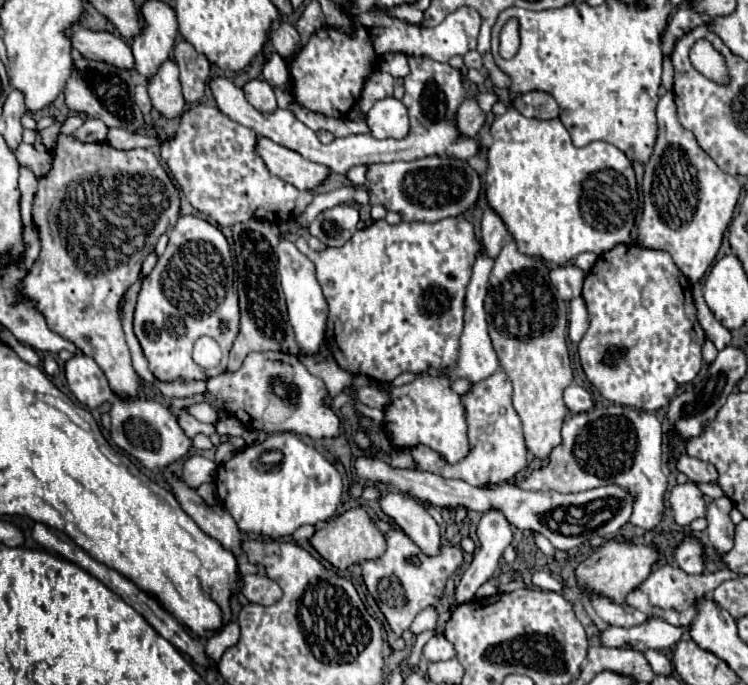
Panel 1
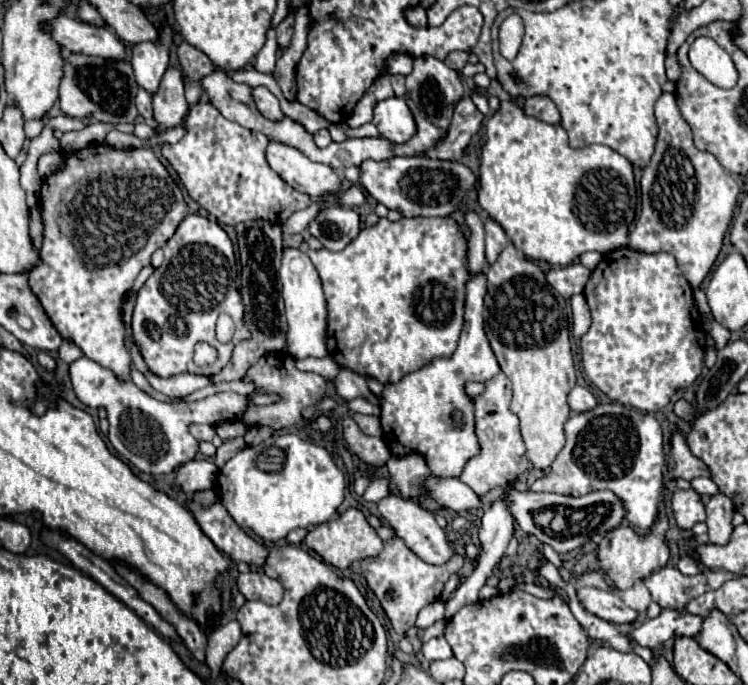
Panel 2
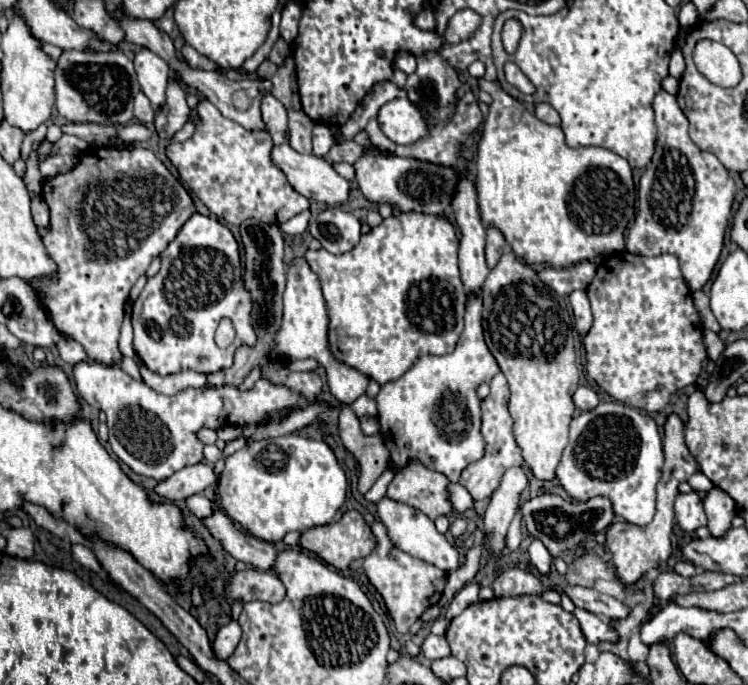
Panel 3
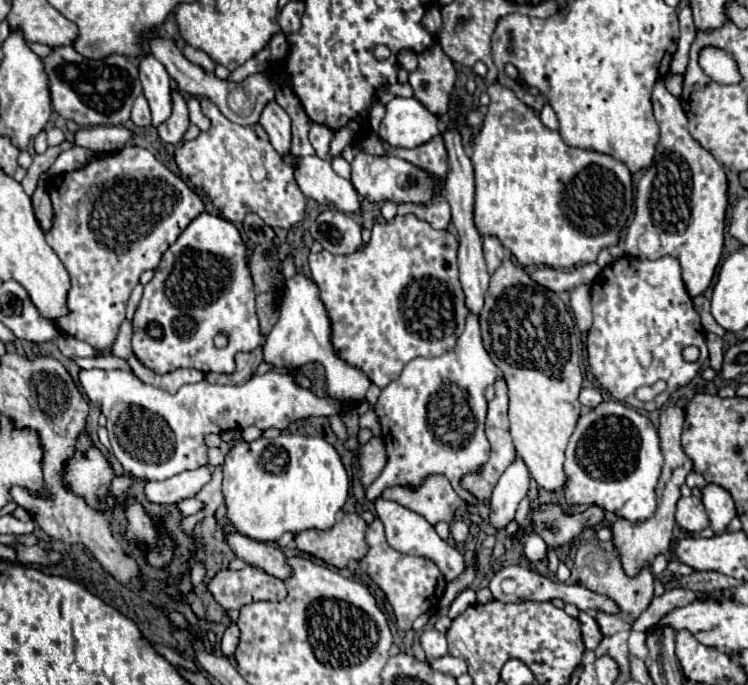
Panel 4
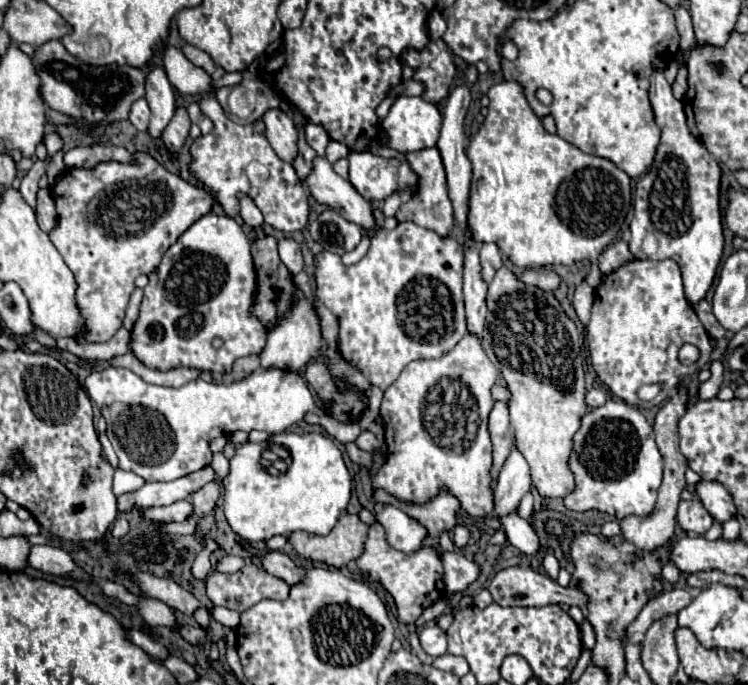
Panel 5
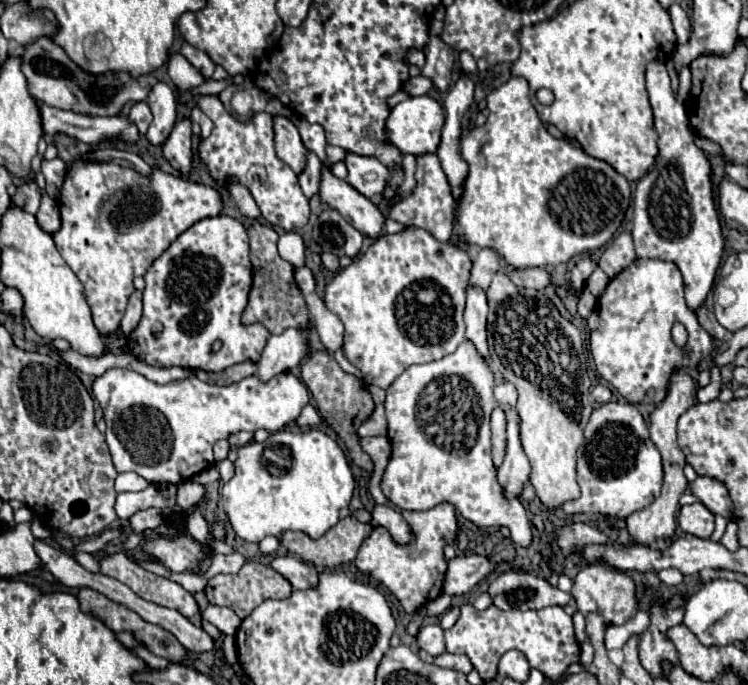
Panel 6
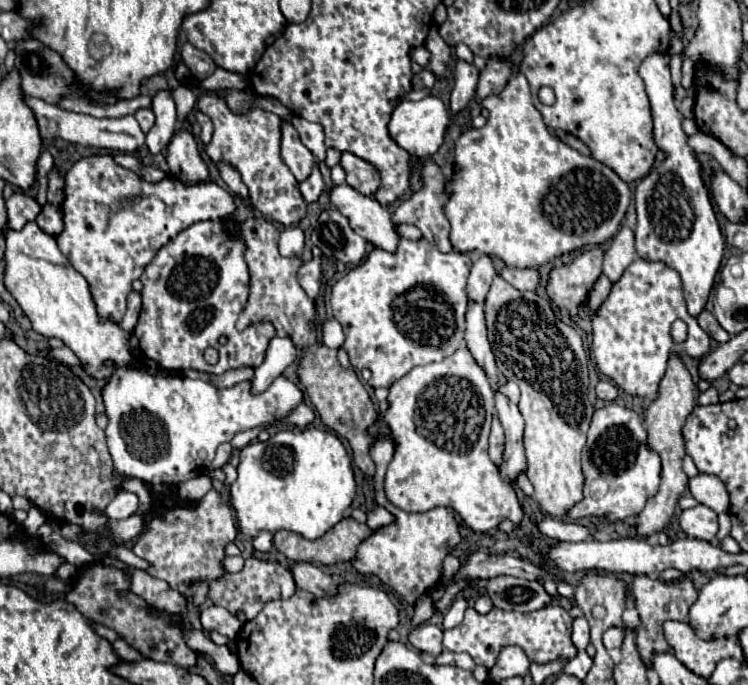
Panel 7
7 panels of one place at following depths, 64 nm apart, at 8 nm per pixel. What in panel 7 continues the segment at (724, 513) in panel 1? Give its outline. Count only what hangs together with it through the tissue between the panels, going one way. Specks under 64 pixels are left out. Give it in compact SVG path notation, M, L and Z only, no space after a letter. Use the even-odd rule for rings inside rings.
M698 474L696 478L690 480L688 484L690 494L704 506L712 508L714 512L728 512L730 500L728 500L728 490L722 484L720 478L710 476L710 474Z

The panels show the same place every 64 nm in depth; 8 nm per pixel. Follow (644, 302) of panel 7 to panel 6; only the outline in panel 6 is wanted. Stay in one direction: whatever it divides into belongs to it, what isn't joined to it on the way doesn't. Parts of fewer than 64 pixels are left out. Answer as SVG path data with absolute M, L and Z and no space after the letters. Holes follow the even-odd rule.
M634 260L608 282L588 318L588 328L590 354L598 374L632 404L656 406L664 400L674 372L686 372L702 362L702 326L694 310L686 306L682 274L674 262ZM676 322L686 326L688 356L672 340L670 330ZM648 388L656 390L654 398L646 396Z

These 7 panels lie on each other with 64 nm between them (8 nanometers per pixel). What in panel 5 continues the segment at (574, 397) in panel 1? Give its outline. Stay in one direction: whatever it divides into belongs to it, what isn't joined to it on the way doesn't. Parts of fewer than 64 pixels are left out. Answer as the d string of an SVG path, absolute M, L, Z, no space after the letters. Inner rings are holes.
M592 388L592 390L586 392L586 398L584 400L586 400L588 406L596 408L596 406L602 406L606 402L606 394L604 394L602 388Z

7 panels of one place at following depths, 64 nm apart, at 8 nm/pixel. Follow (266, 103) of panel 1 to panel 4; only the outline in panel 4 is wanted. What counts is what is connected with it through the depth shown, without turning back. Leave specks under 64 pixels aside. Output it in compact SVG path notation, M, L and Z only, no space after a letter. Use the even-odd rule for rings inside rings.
M276 102L266 104L266 108L262 110L260 116L260 124L264 126L264 130L270 136L272 146L276 148L278 154L286 154L290 152L290 116L286 114L284 108L280 108Z

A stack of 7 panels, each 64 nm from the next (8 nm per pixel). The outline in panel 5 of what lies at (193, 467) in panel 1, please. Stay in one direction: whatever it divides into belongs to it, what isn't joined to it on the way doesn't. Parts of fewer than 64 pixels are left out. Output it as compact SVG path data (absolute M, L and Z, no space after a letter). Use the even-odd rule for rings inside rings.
M206 466L190 476L182 476L172 482L146 482L140 490L124 494L118 498L120 510L130 510L132 506L168 506L178 500L188 498L192 492L200 490L204 484L216 478L216 472Z

